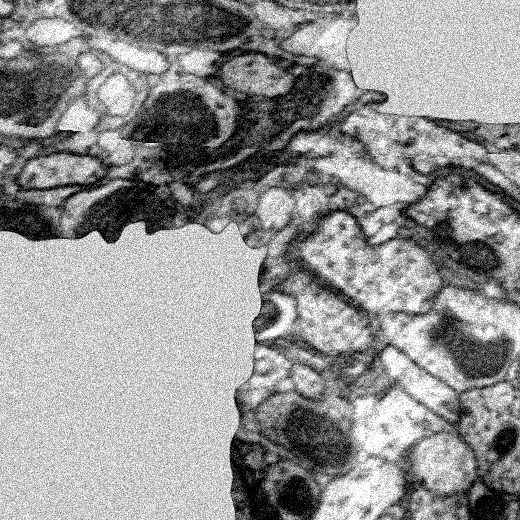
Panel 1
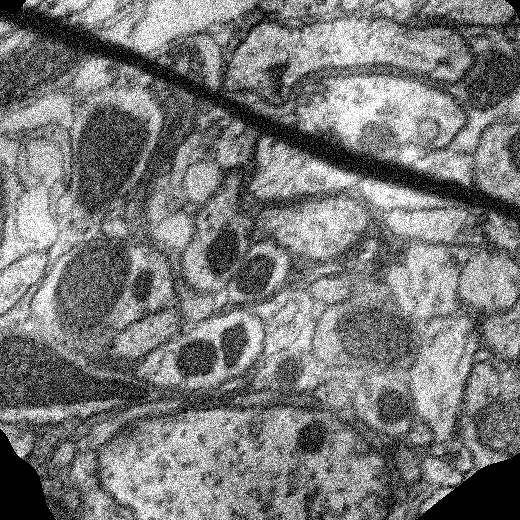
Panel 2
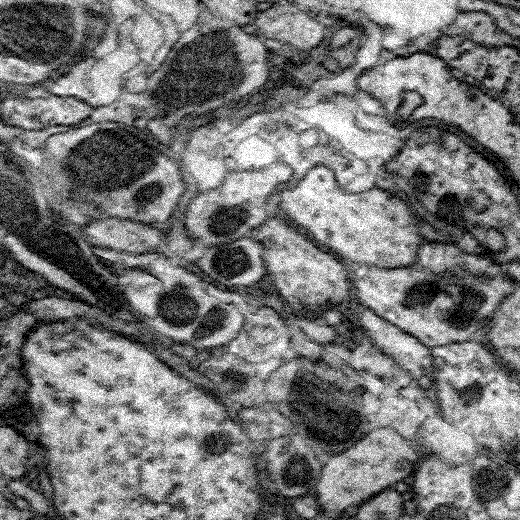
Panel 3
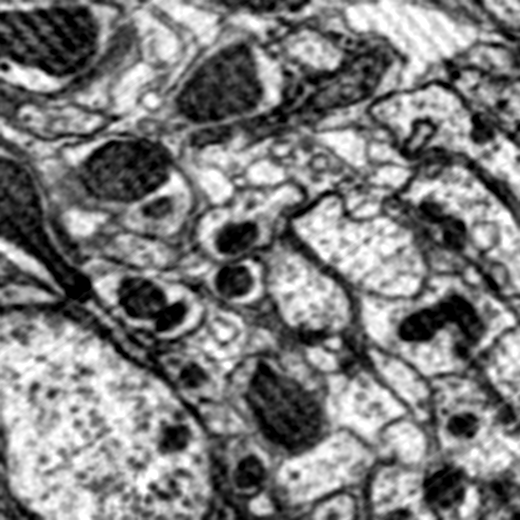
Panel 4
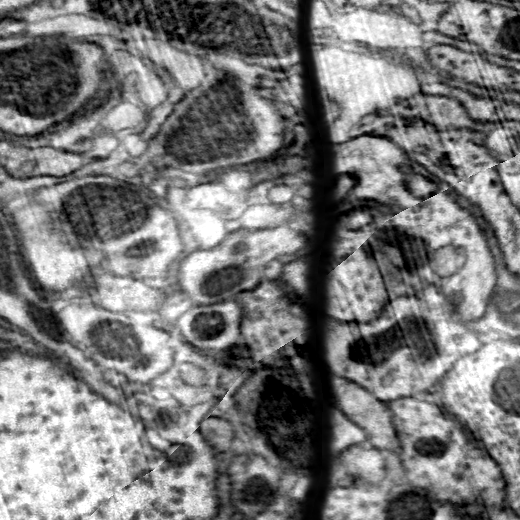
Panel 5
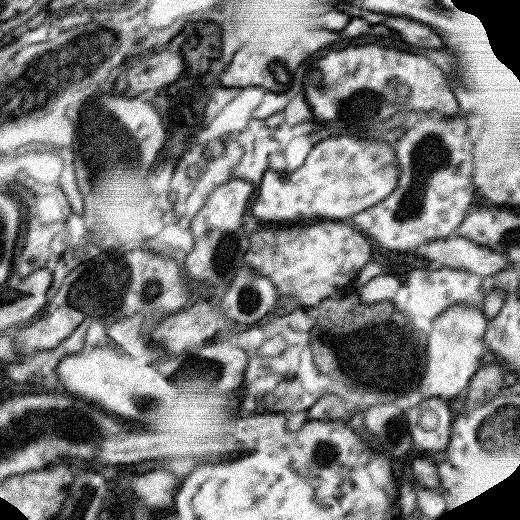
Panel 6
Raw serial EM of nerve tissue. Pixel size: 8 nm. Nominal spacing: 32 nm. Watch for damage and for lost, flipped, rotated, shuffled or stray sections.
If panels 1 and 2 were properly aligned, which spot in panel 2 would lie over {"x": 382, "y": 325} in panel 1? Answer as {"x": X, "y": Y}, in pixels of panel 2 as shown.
{"x": 364, "y": 195}

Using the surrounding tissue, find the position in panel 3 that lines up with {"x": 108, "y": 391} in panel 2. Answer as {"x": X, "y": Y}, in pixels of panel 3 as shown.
{"x": 87, "y": 278}

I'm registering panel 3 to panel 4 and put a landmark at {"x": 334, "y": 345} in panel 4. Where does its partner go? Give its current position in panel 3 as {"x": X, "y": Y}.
{"x": 335, "y": 319}

